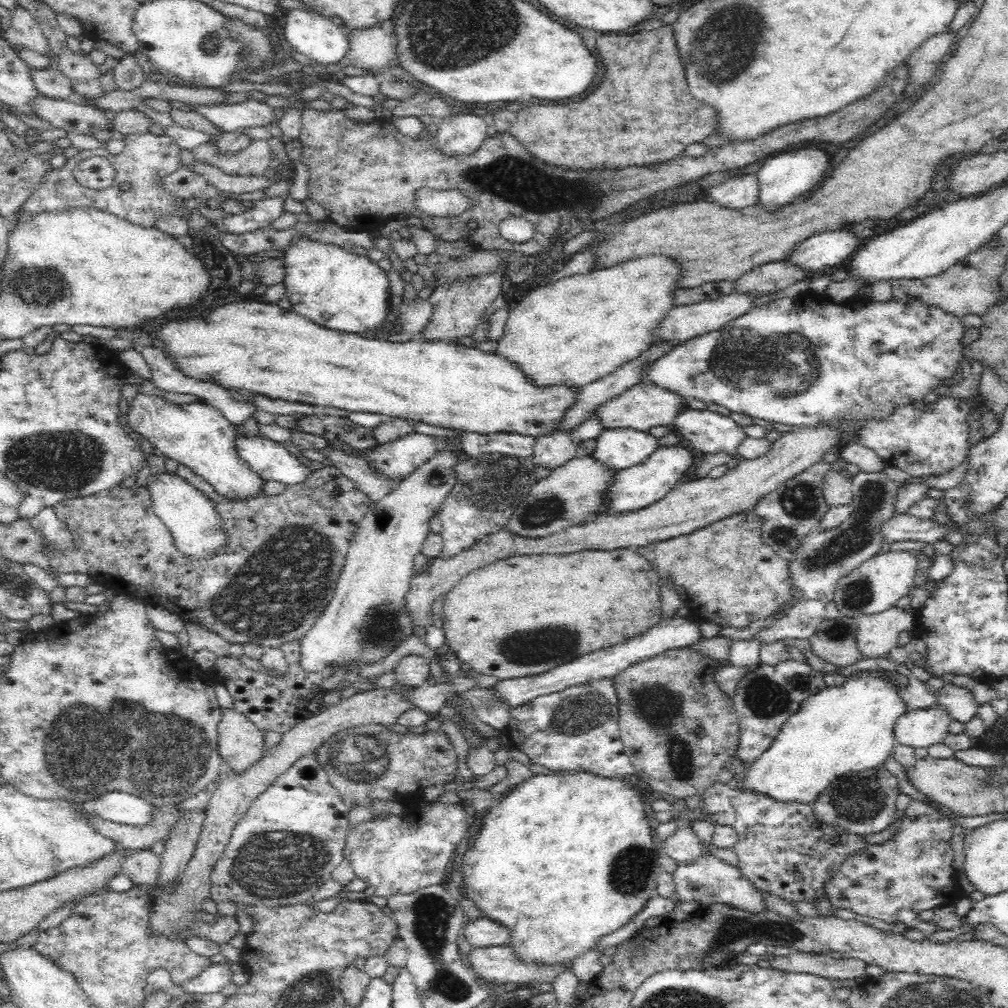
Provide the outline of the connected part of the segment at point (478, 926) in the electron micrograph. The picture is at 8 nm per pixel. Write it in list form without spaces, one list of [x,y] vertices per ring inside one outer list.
[[[485,917],[464,920],[462,936],[470,943],[472,948],[506,946],[508,933],[500,925]]]

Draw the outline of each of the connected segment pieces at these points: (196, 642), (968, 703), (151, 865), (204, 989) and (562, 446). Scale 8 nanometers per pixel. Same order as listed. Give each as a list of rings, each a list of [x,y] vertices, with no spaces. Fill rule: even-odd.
[[[186,623],[185,627],[186,632],[188,632],[189,644],[178,649],[184,658],[192,661],[194,654],[200,649],[213,652],[217,657],[227,657],[229,655],[231,644],[222,640],[220,636],[204,630],[197,624]]]
[[[945,684],[934,693],[936,705],[947,712],[952,721],[965,723],[978,714],[980,704],[966,687]]]
[[[135,849],[133,853],[124,855],[119,862],[120,872],[126,874],[134,885],[150,885],[155,887],[159,871],[160,855],[152,849]]]
[[[211,964],[200,975],[186,980],[180,985],[180,989],[188,994],[212,994],[218,993],[232,982],[230,966],[225,964]]]
[[[550,433],[535,438],[531,462],[535,467],[554,471],[578,456],[576,445],[568,433]]]

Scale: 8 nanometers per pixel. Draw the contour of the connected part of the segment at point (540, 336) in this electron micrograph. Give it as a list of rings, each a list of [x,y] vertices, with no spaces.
[[[648,256],[648,258],[641,257],[638,258],[638,260],[622,262],[622,264],[612,266],[612,268],[606,268],[606,270],[592,269],[587,273],[563,276],[552,283],[537,286],[537,288],[530,290],[526,296],[522,296],[520,302],[518,302],[514,308],[509,308],[502,338],[496,342],[494,355],[504,356],[504,360],[506,360],[508,364],[516,366],[527,382],[538,390],[542,390],[542,388],[552,388],[554,386],[579,389],[585,384],[590,384],[590,382],[601,379],[603,376],[612,374],[614,370],[638,358],[638,356],[650,348],[651,332],[655,324],[666,314],[666,311],[669,311],[670,307],[674,306],[674,304],[671,304],[671,298],[669,296],[675,291],[672,282],[674,282],[676,278],[678,278],[678,270],[676,270],[673,260],[662,258],[662,256]]]

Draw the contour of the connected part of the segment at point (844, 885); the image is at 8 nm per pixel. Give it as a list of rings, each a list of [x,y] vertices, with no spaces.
[[[912,799],[898,824],[898,830],[892,834],[890,840],[883,844],[868,844],[866,848],[846,855],[839,865],[831,869],[830,878],[823,882],[825,899],[836,908],[848,909],[858,915],[884,920],[889,924],[900,922],[908,930],[918,929],[925,935],[940,931],[938,924],[920,920],[920,913],[954,905],[966,896],[952,867],[954,856],[950,838],[953,832],[954,822],[950,818],[946,818],[933,805]]]

